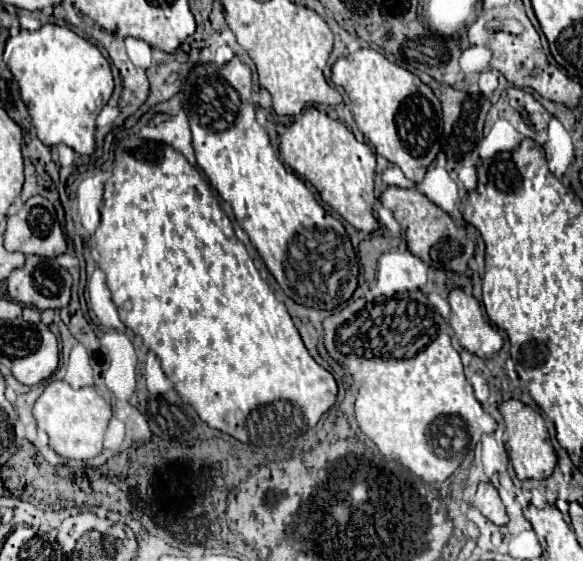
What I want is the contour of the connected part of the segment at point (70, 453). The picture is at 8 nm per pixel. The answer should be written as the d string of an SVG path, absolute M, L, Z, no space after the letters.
M54 380L44 388L32 412L38 428L48 434L50 448L56 454L72 460L90 460L102 452L102 440L112 416L112 408L94 386L74 390L64 380Z

